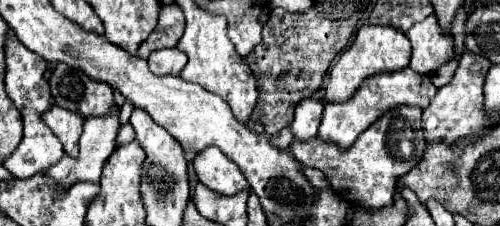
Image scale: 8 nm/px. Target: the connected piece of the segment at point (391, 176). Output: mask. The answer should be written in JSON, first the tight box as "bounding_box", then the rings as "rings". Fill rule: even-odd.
{"bounding_box":[291,104,427,210],"rings":[[[401,104],[401,106],[387,110],[379,120],[375,120],[373,126],[369,126],[353,142],[353,148],[349,148],[349,150],[341,150],[341,148],[337,148],[337,144],[333,144],[333,142],[329,144],[321,136],[313,136],[309,140],[293,140],[291,152],[297,160],[301,160],[301,164],[321,170],[325,174],[325,178],[329,180],[331,188],[337,194],[341,194],[347,202],[351,202],[351,204],[355,202],[359,206],[375,210],[375,208],[393,204],[393,192],[395,192],[397,178],[407,174],[413,168],[413,164],[417,164],[417,160],[421,160],[425,144],[427,142],[421,132],[421,108]],[[401,138],[407,138],[409,142],[413,142],[415,152],[411,154],[411,158],[401,156],[401,152],[399,152]]]}

